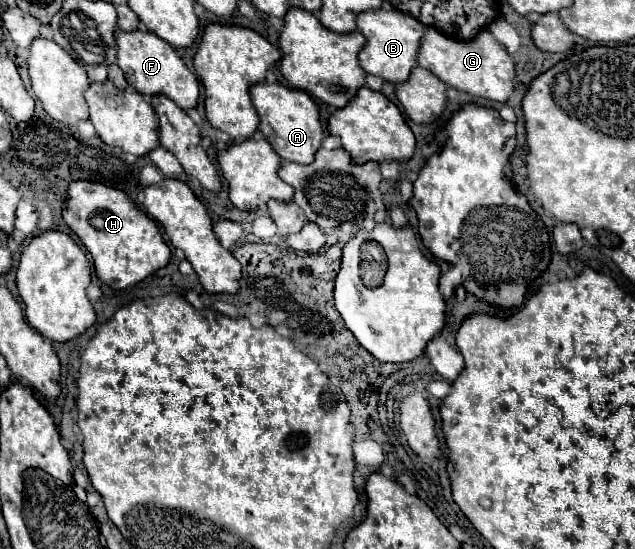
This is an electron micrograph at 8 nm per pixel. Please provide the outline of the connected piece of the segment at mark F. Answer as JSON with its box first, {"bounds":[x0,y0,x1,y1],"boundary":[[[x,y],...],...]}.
{"bounds":[116,29,200,109],"boundary":[[[116,29],[116,45],[118,45],[118,67],[124,71],[128,83],[142,95],[166,95],[178,107],[190,109],[198,103],[200,85],[196,75],[184,65],[184,61],[176,55],[174,47],[162,41],[158,35],[146,29],[136,31],[118,31]]]}

